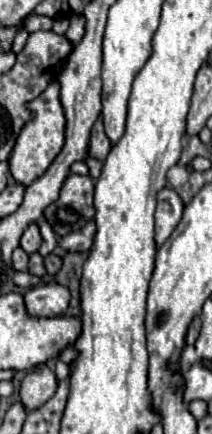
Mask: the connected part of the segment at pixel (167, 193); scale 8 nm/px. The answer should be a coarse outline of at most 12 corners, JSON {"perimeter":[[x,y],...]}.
{"perimeter":[[162,188],[156,206],[156,246],[180,222],[184,204],[172,188]]}

